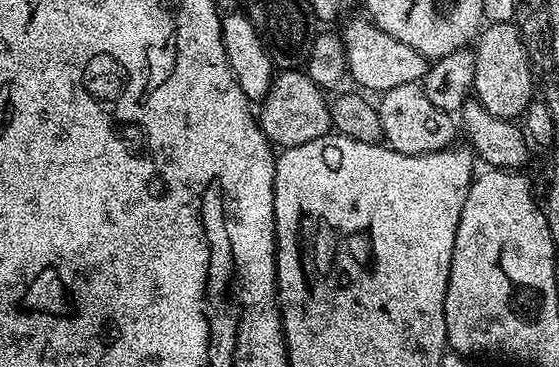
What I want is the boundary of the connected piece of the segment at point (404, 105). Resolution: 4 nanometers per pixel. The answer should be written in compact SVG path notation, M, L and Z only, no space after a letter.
M401 81L397 87L383 92L378 99L378 110L382 121L383 142L392 150L403 155L425 155L435 151L447 151L453 146L456 131L458 135L458 123L456 123L449 112L438 109L430 102L430 97L426 97L423 86L416 81Z

